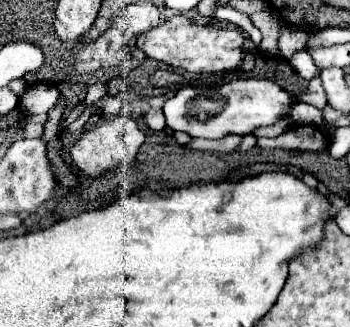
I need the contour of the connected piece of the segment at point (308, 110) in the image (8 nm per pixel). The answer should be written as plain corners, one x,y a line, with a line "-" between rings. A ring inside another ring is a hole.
299,102
291,114
291,120
295,124
321,124
323,122
323,112
311,104
305,104
305,102

